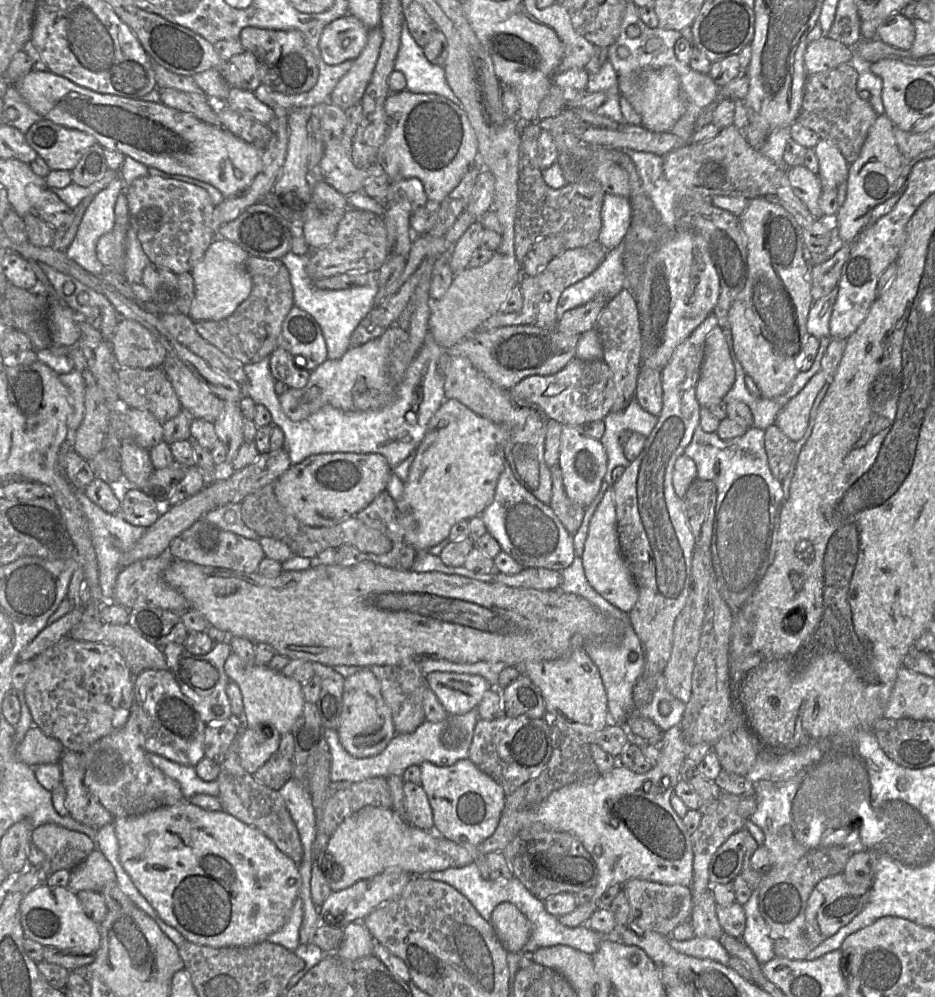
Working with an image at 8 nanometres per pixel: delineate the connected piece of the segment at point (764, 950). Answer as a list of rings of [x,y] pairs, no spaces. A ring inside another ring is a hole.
[[[752,891],[750,899],[743,905],[746,914],[746,928],[741,938],[753,951],[758,962],[763,965],[776,957],[770,928],[763,918],[760,908],[758,891]]]

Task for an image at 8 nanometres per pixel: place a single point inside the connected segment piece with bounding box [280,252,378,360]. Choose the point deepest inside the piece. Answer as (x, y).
(338, 312)

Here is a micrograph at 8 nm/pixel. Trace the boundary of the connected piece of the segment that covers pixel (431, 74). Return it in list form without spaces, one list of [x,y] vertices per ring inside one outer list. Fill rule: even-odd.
[[[405,23],[401,29],[400,46],[395,59],[394,70],[405,75],[406,90],[415,94],[437,94],[462,107],[461,101],[447,83],[444,66],[434,65],[427,60],[423,47],[416,43]]]

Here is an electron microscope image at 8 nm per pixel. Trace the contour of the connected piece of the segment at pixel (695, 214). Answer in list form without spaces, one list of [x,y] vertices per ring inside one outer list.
[[[683,194],[677,206],[676,230],[699,234],[705,240],[720,281],[720,295],[713,313],[718,319],[719,327],[729,327],[729,309],[744,289],[749,272],[747,236],[741,227],[739,216],[714,206],[700,194]]]

